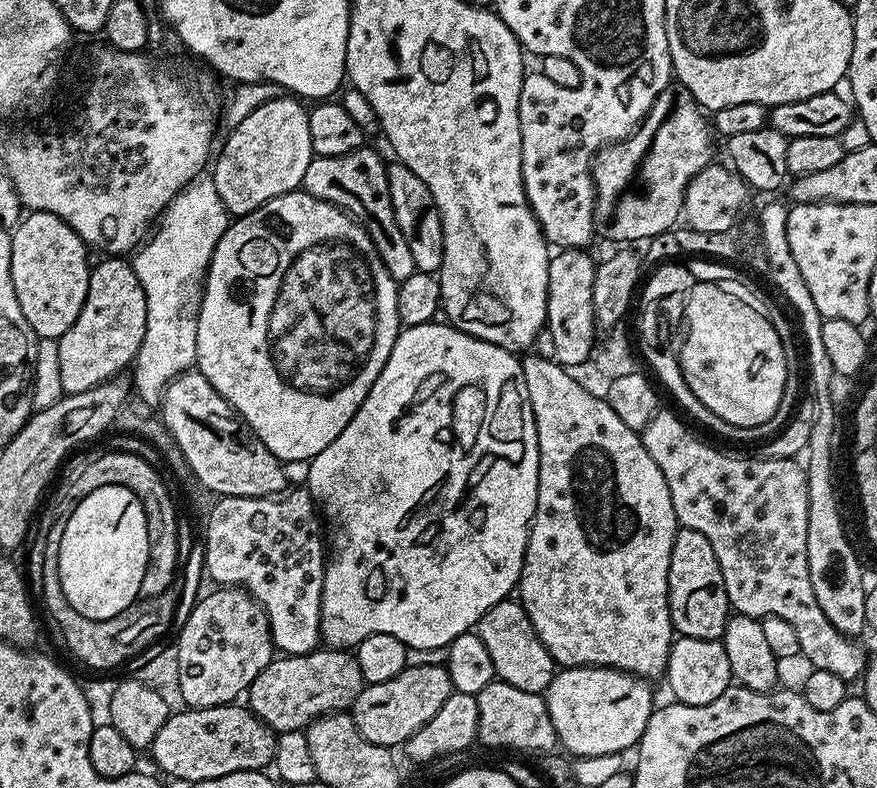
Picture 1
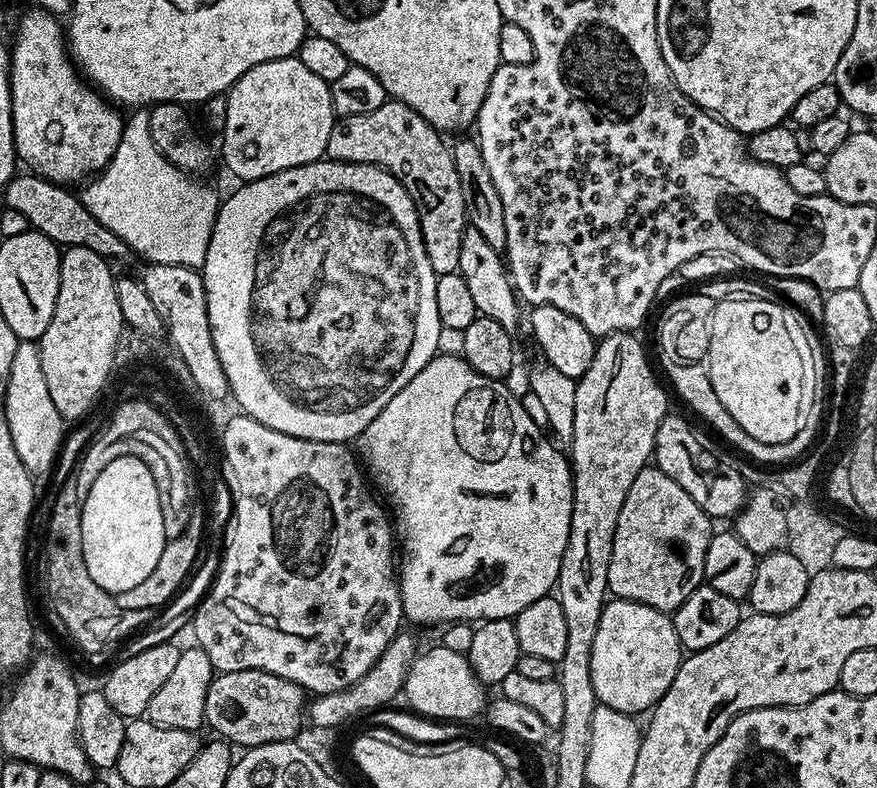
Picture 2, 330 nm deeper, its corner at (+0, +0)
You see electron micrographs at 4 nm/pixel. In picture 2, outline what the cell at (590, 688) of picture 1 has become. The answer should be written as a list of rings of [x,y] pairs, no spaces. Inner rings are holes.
[[[612,598],[605,603],[598,622],[598,634],[594,634],[594,650],[590,654],[590,682],[594,682],[594,694],[599,703],[619,712],[647,713],[662,698],[662,694],[670,690],[670,682],[674,682],[674,674],[678,674],[681,659],[680,639],[669,613],[659,612],[633,600]]]

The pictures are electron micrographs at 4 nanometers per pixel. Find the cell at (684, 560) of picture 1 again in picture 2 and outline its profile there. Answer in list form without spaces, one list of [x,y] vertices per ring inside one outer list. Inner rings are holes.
[[[655,466],[644,468],[622,502],[610,554],[608,590],[617,600],[633,600],[659,612],[676,612],[694,590],[705,583],[706,546],[714,534],[713,521],[670,478]]]

